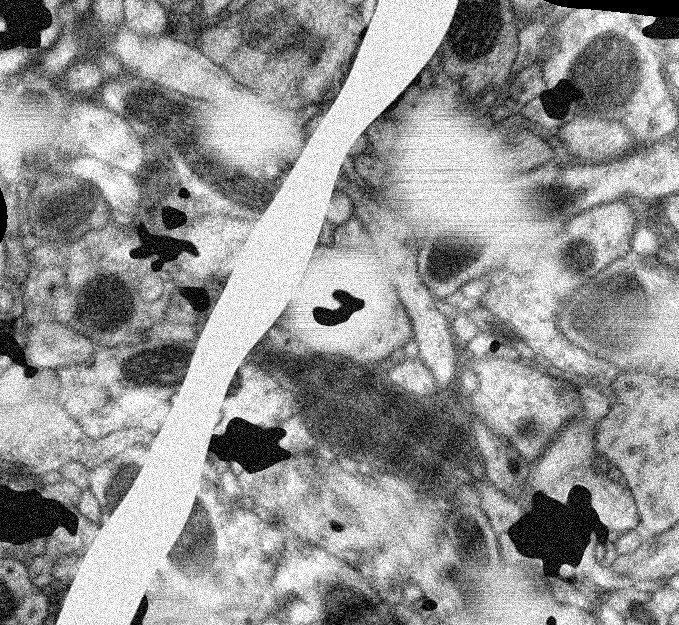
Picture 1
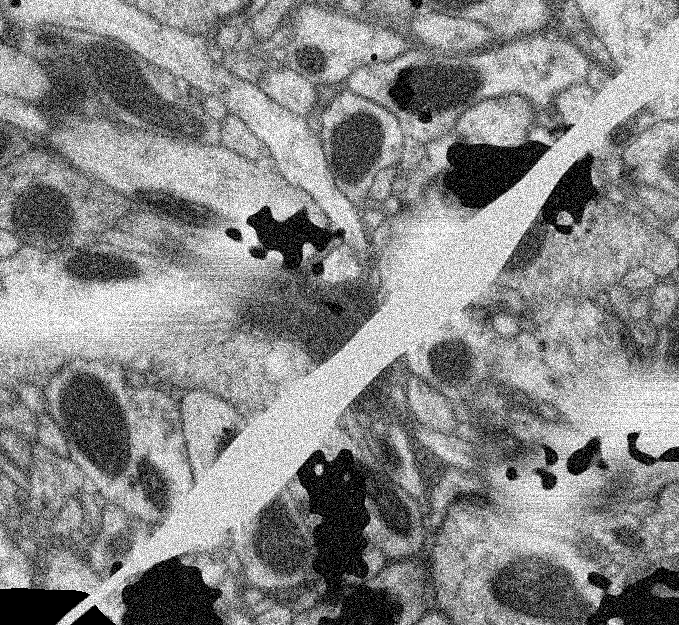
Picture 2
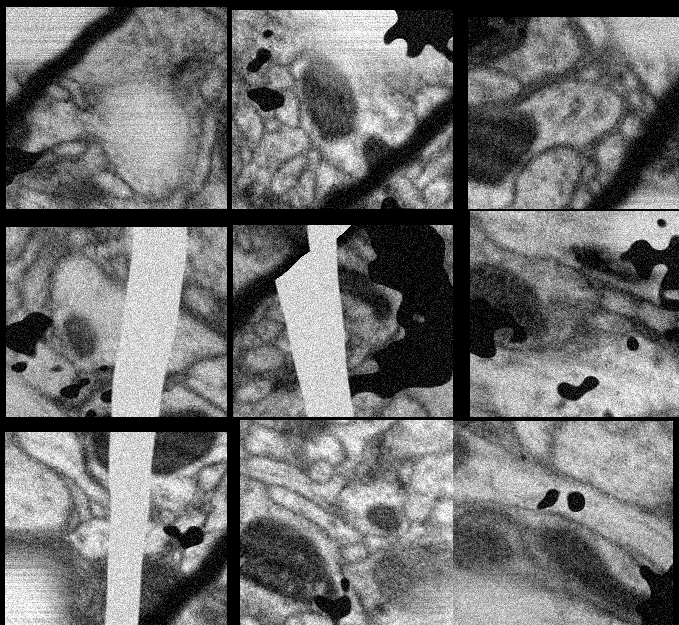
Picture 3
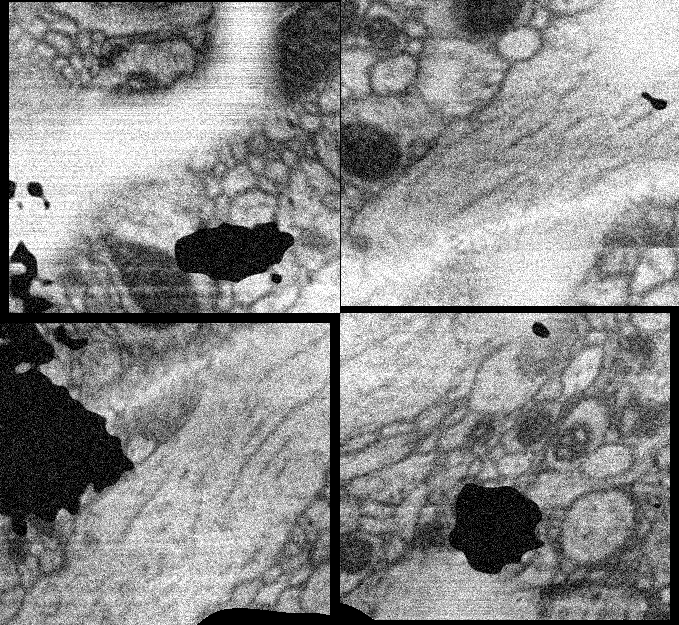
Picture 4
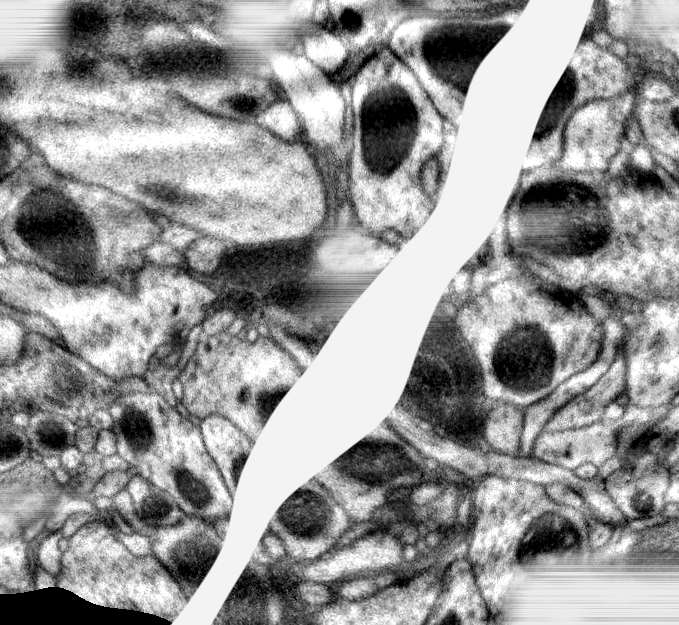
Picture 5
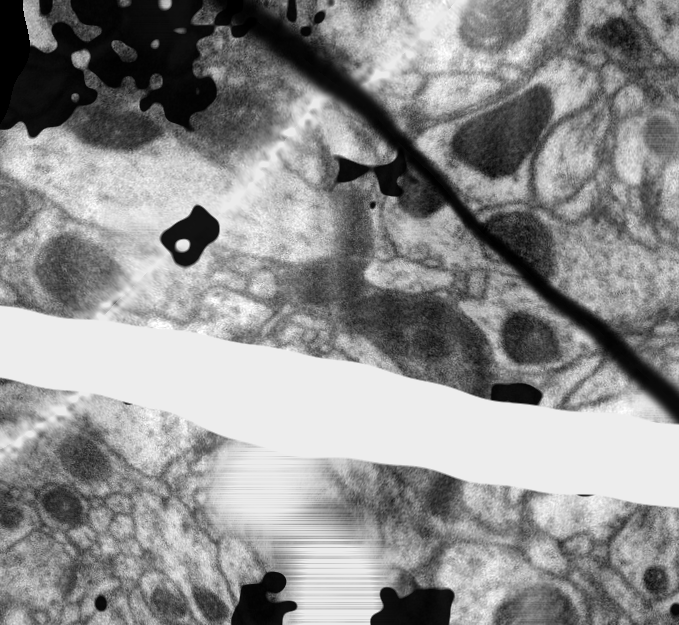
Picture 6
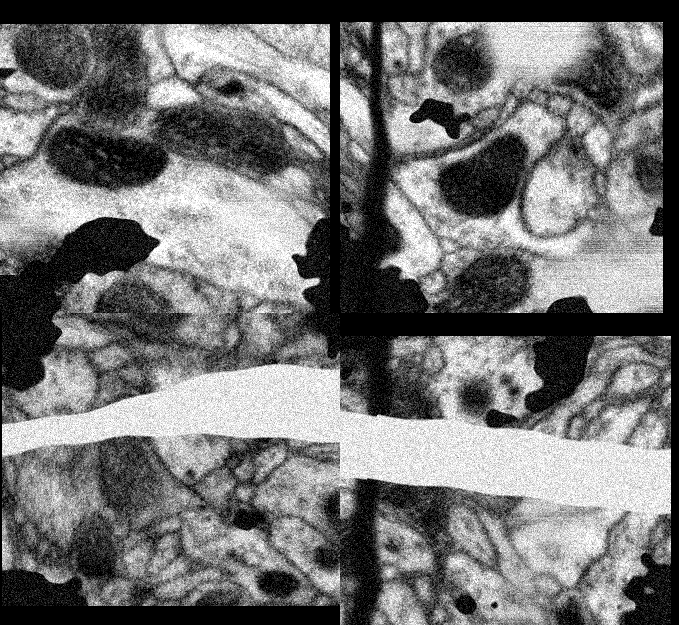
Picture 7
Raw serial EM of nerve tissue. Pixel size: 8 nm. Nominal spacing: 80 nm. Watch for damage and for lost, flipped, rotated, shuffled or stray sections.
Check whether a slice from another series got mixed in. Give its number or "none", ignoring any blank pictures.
4

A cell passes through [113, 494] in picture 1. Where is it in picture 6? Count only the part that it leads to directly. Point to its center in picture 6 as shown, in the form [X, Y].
[168, 533]

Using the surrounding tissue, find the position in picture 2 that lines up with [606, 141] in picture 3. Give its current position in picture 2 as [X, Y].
[570, 93]

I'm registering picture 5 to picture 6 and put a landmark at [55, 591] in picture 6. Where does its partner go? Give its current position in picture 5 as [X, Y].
[41, 516]

